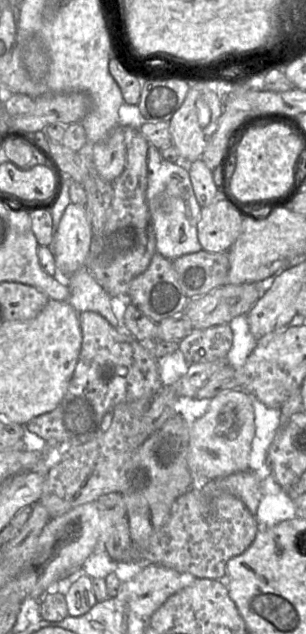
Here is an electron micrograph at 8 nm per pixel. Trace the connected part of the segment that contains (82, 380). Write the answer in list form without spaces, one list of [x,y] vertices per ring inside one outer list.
[[[92,311],[79,313],[82,332],[82,343],[78,362],[68,389],[58,406],[45,414],[30,420],[25,429],[44,439],[48,446],[68,449],[91,440],[99,431],[104,416],[117,404],[137,400],[152,400],[163,387],[159,376],[157,358],[152,354],[151,347],[136,340],[125,328],[112,327],[100,314]]]

